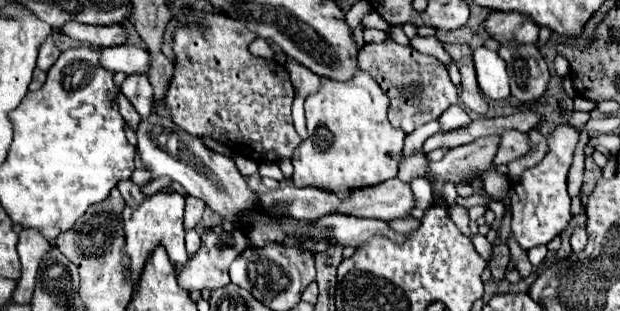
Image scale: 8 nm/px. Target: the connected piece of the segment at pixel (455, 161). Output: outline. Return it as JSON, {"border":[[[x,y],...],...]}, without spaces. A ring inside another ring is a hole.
{"border":[[[486,136],[476,142],[452,148],[440,162],[428,162],[428,180],[434,184],[436,194],[442,198],[444,184],[470,182],[474,176],[492,168],[494,148],[498,148],[498,136]]]}

